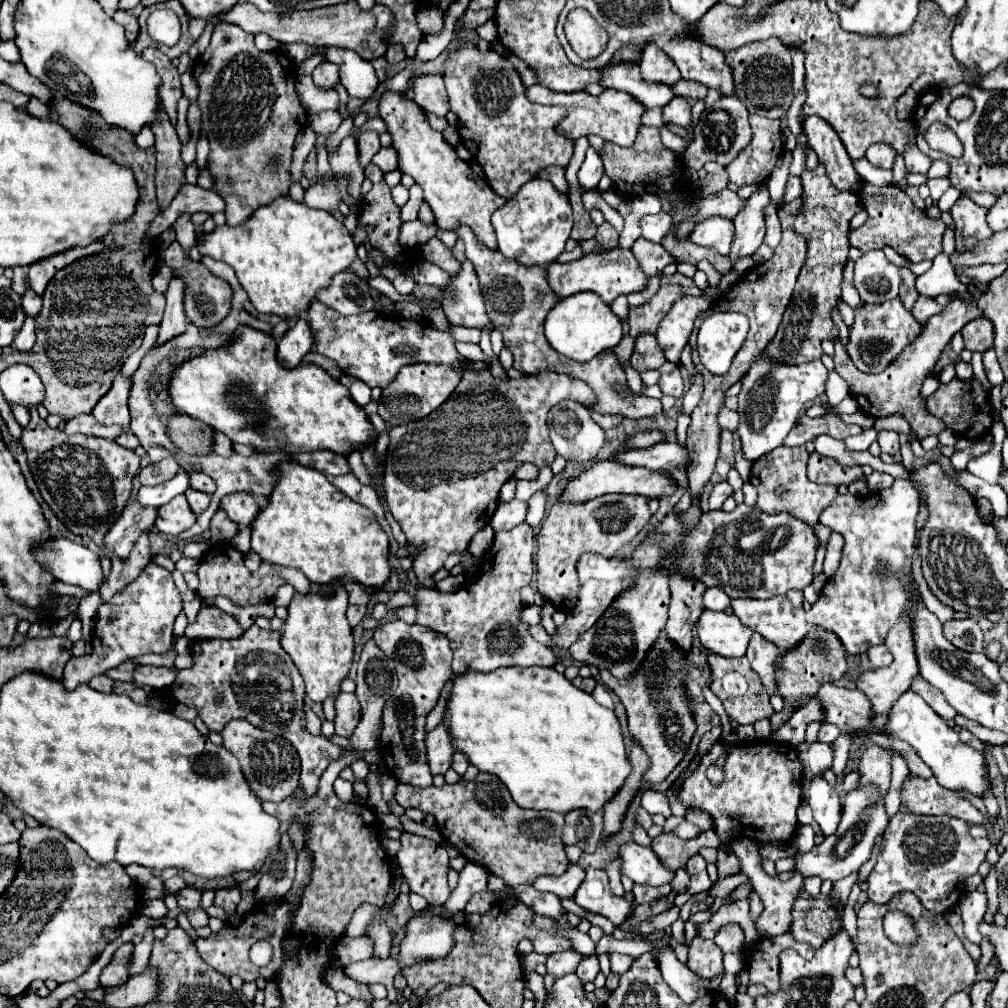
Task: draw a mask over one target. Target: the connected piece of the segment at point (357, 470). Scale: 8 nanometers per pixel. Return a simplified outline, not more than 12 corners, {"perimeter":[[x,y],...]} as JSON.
{"perimeter":[[351,452],[348,463],[351,472],[365,485],[371,475],[363,464],[361,453]]}

